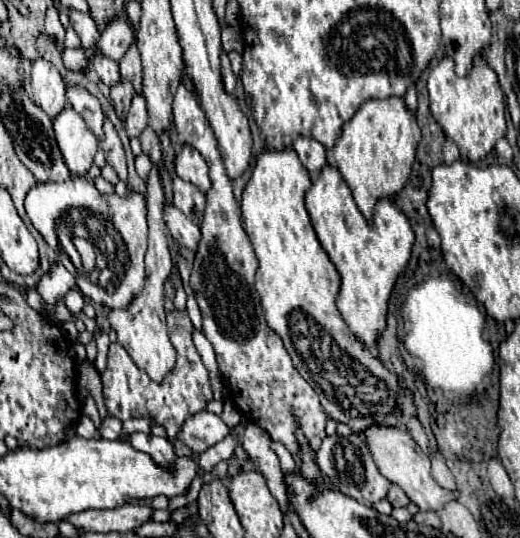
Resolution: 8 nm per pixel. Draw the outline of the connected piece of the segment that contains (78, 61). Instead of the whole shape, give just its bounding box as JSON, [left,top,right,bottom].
[62,49,88,71]

